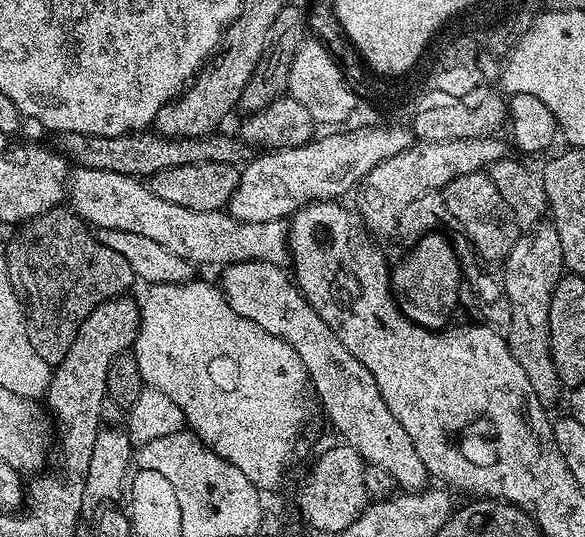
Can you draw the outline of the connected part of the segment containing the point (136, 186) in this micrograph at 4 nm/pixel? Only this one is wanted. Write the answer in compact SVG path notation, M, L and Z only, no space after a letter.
M74 169L67 187L71 209L83 222L98 231L118 229L137 232L155 240L175 256L192 264L206 262L209 266L224 268L230 262L284 263L290 257L289 229L280 222L241 222L229 213L219 210L199 212L191 208L179 208L171 200L163 200L140 178L132 178L119 172Z

